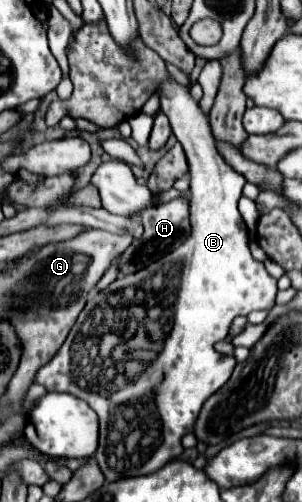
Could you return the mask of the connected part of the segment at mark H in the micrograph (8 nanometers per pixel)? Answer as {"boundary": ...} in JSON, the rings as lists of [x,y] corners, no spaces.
{"boundary":[[[187,196],[165,202],[157,208],[147,208],[141,214],[141,224],[143,224],[143,234],[139,238],[135,238],[131,242],[131,246],[127,250],[123,250],[117,258],[115,258],[115,266],[119,268],[119,276],[127,276],[127,274],[135,274],[141,268],[161,260],[165,254],[169,254],[171,250],[175,250],[177,246],[181,246],[189,234],[189,210],[187,210]]]}

